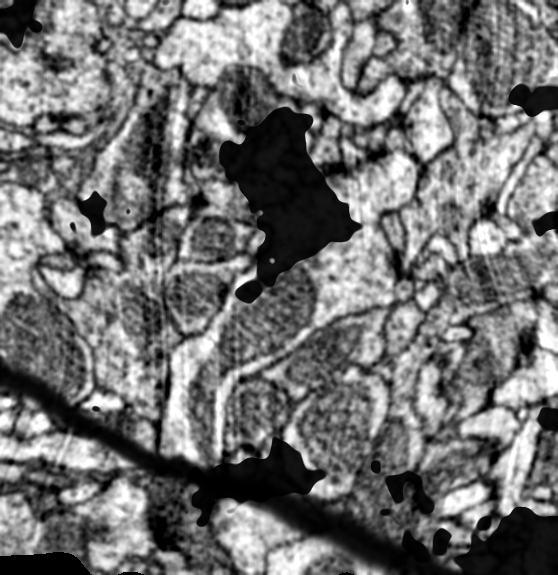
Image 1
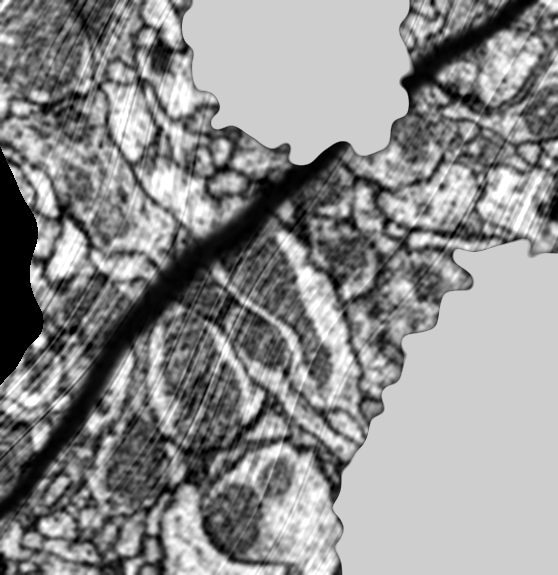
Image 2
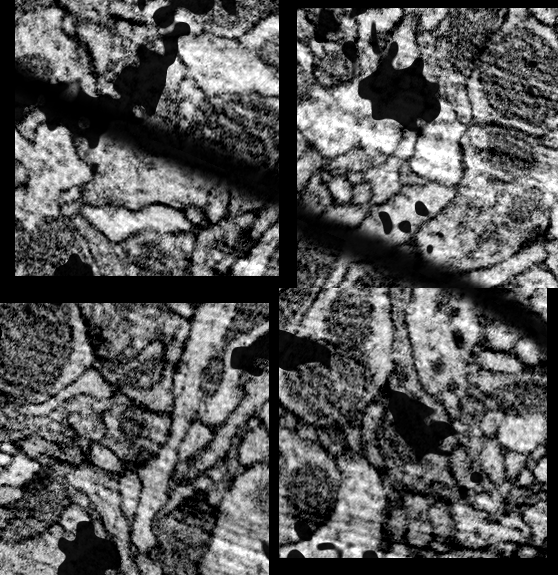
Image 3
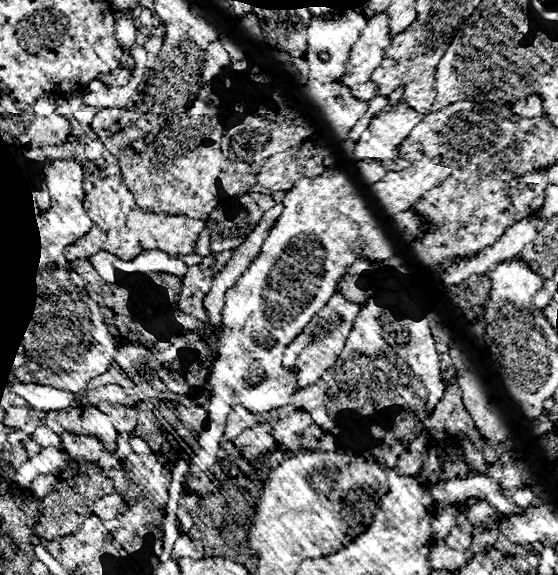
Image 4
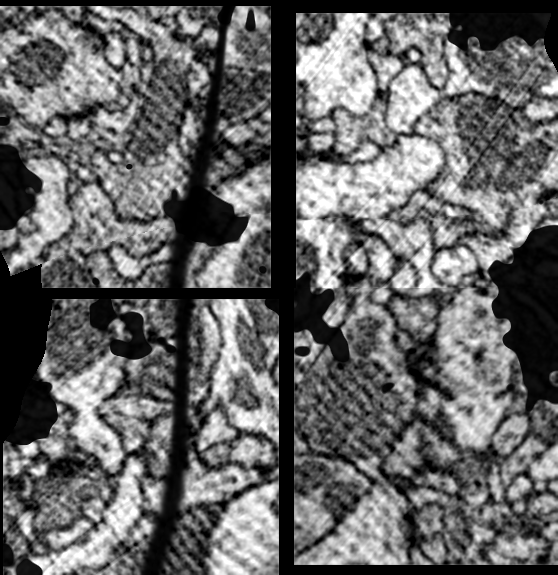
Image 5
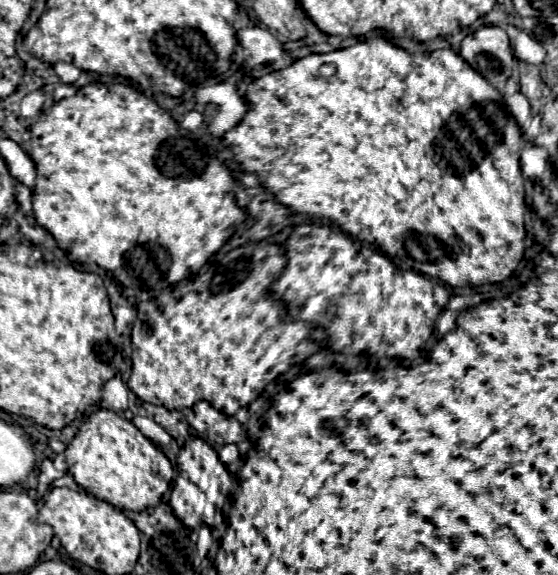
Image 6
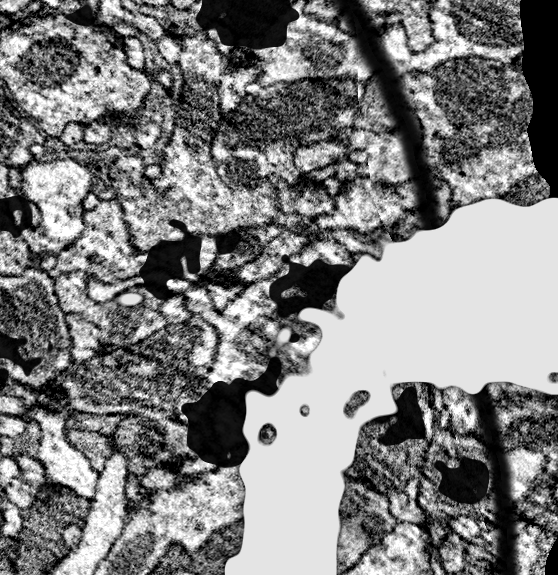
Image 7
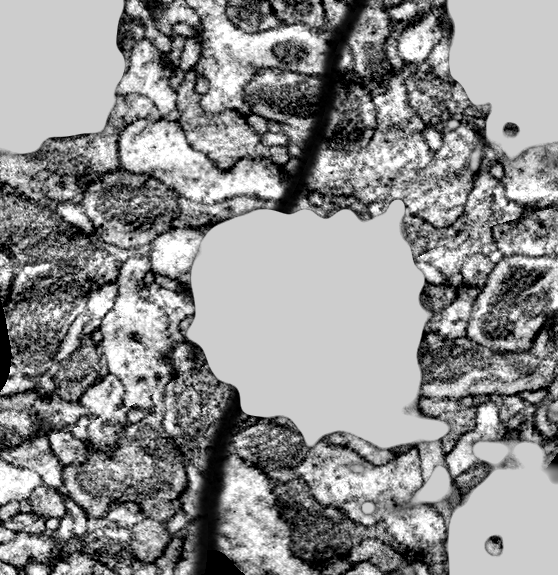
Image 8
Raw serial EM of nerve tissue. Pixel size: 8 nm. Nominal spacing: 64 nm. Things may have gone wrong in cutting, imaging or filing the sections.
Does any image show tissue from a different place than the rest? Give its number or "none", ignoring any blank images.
6

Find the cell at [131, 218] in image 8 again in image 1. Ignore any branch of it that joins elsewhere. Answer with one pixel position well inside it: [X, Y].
[392, 226]

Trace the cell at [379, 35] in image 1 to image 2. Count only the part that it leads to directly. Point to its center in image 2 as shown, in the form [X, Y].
[148, 38]

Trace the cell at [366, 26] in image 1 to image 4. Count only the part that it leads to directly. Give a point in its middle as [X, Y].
[371, 44]

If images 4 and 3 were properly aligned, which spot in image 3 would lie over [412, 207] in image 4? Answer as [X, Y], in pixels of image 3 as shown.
[427, 233]

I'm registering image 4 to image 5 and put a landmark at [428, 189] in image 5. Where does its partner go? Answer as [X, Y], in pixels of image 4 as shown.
[431, 200]

